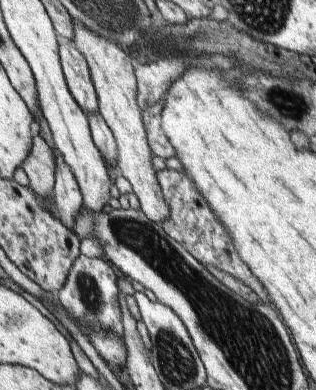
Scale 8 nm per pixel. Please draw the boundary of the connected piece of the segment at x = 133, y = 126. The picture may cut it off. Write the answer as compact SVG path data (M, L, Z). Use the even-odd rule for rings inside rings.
M73 22L73 25L73 44L87 58L91 68L96 96L99 98L98 112L106 126L111 130L118 147L117 170L131 183L131 187L133 187L133 191L141 203L141 211L145 216L152 222L162 223L168 219L170 213L156 178L157 170L152 164L154 155L149 147L146 129L142 122L140 102L135 102L135 94L139 94L139 87L138 80L135 80L136 74L133 74L131 58L115 42L92 32L78 22Z

